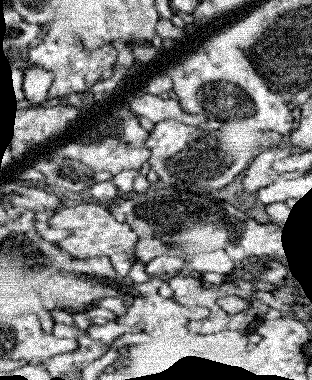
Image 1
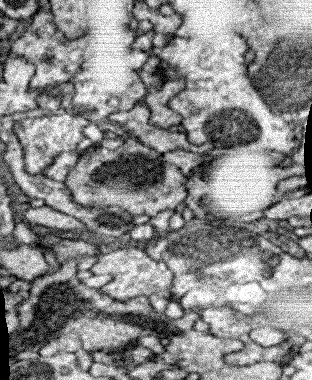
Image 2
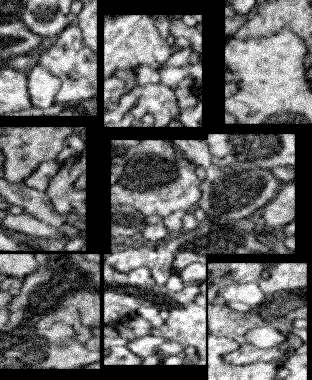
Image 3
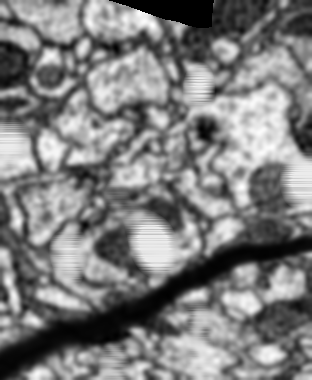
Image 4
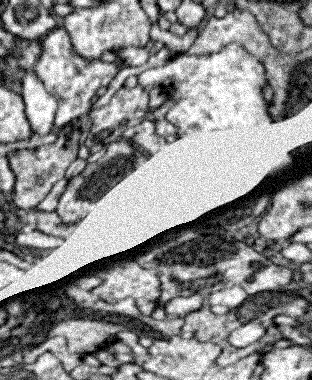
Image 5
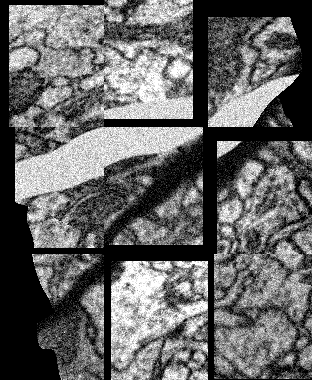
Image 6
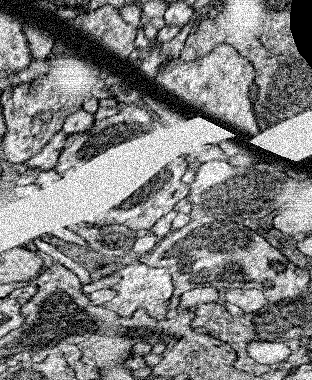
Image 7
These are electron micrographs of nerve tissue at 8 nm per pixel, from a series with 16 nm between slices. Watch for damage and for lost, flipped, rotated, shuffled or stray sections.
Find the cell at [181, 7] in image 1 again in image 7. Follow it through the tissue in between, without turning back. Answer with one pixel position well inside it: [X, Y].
[155, 9]

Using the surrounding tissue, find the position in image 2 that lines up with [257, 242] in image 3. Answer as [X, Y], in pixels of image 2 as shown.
[269, 242]

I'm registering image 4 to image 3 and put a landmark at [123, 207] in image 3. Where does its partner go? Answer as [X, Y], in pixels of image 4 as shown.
[116, 287]

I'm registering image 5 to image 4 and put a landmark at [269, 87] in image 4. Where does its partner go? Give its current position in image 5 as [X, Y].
[233, 54]

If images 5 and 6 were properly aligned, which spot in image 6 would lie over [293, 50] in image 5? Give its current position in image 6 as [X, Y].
[74, 374]

